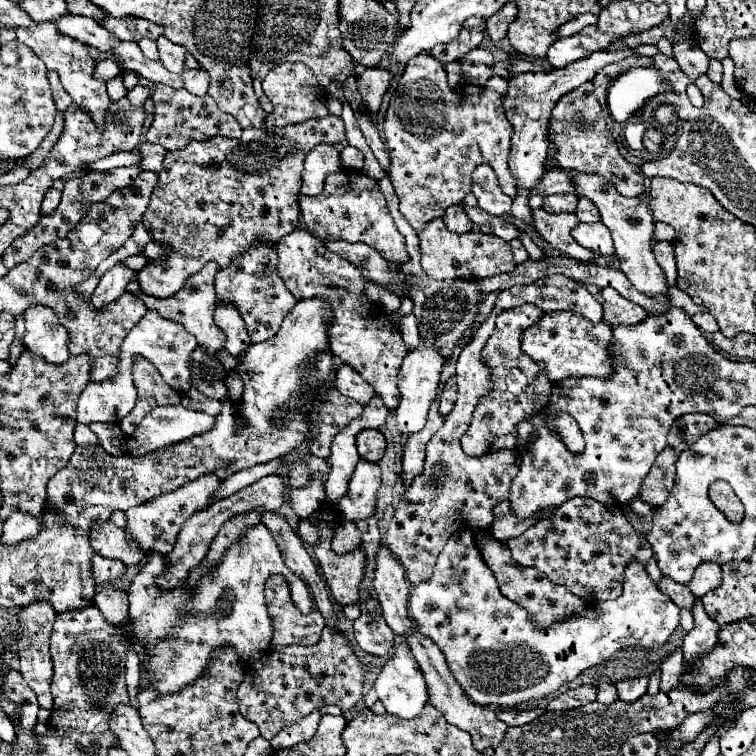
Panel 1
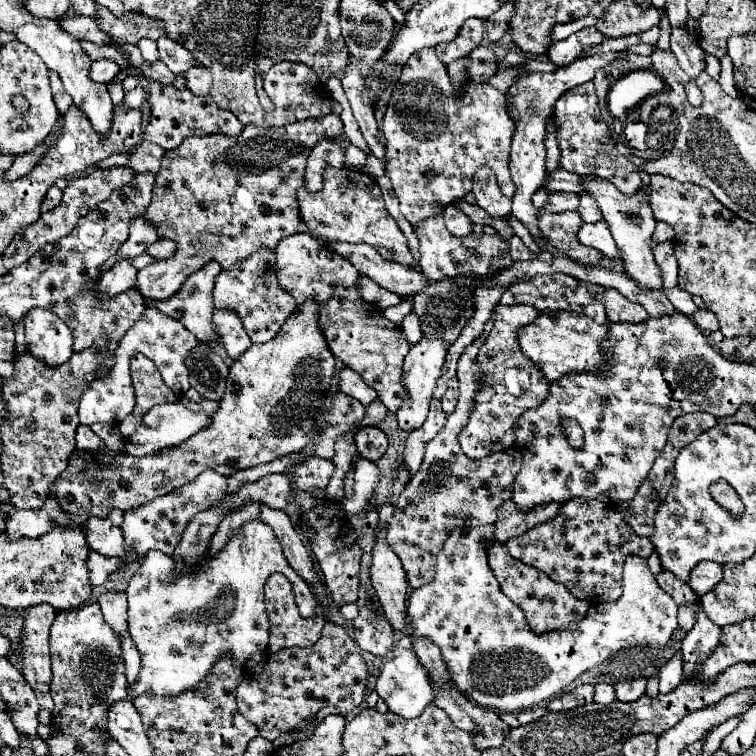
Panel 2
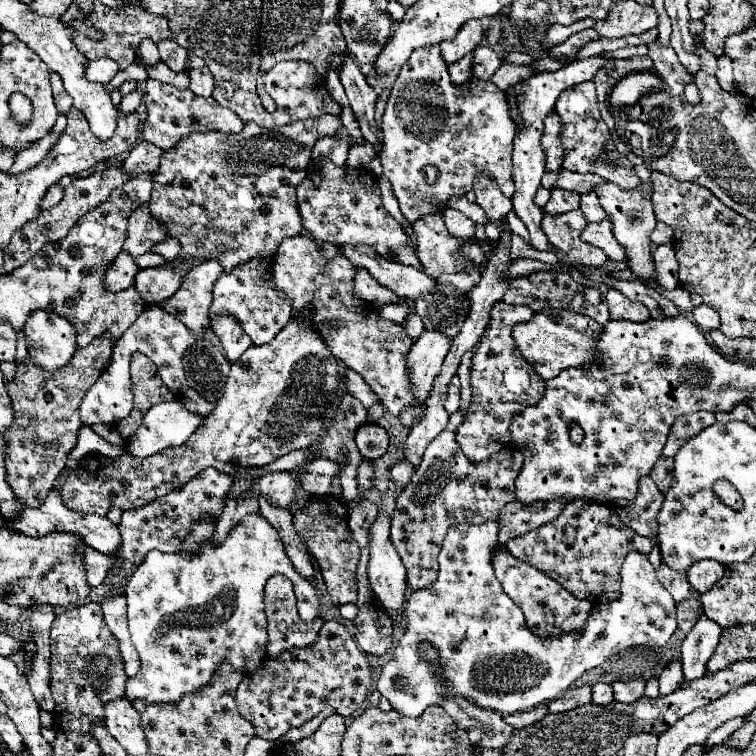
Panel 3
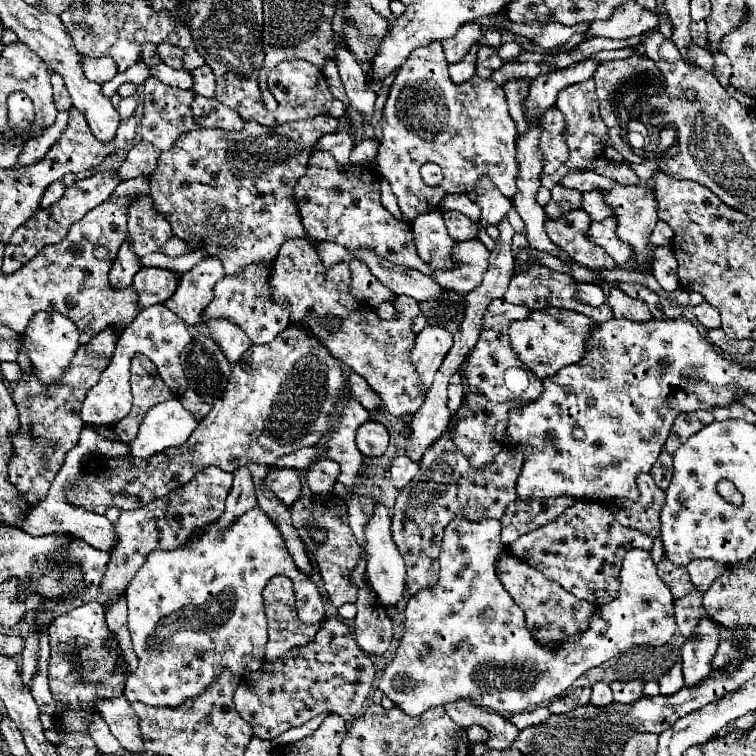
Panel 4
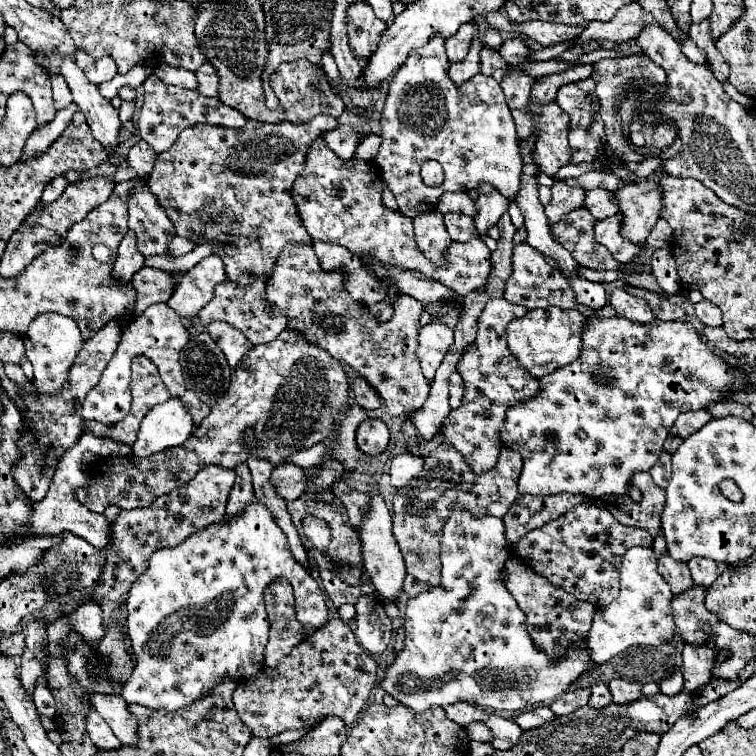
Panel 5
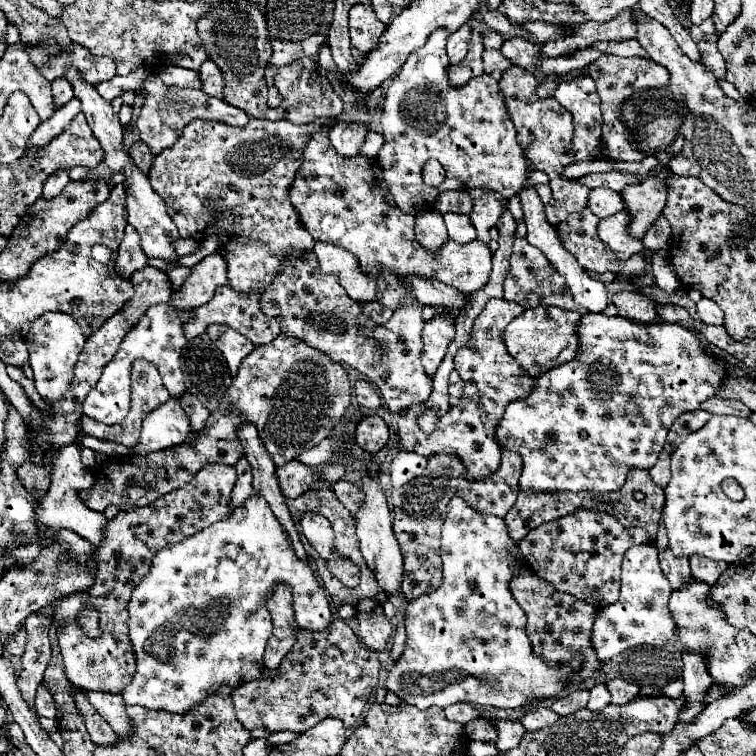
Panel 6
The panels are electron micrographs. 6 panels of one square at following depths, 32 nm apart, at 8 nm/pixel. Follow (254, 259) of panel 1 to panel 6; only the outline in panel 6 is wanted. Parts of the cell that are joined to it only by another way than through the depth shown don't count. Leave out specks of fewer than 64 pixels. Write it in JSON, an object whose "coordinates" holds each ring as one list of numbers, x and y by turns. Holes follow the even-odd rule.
{"coordinates":[[220,286,216,290,214,298,208,304,196,308,194,314,190,316,190,320,186,320,182,324,186,340,192,340,194,336,202,334,206,330,206,326,210,326,210,324,226,324,226,326,238,330,240,334,244,334,256,346,272,342,278,336,280,326,278,326,278,322,270,322,266,316,262,316,262,312,258,308,258,298,260,298,260,294,258,296,254,296,254,294,238,294,238,292,230,290,230,286]]}

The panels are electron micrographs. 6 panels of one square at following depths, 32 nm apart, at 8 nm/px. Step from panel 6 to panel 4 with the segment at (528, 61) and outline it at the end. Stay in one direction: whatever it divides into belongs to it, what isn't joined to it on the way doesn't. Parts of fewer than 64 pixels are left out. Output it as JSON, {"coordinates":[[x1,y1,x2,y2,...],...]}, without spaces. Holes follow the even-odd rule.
{"coordinates":[[506,42,506,44,502,44,500,50,498,50,498,54,500,54,500,58,502,58,504,62,516,62,516,58,518,58,522,52,524,52,524,50,522,50,522,46,520,46,518,42]]}

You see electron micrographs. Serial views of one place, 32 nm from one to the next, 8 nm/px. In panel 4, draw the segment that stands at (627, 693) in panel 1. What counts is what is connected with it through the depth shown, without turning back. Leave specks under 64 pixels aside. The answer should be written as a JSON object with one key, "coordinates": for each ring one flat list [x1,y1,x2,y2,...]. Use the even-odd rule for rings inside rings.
{"coordinates":[[616,680,616,682,610,684,610,688,612,688,612,694,614,694,614,702,632,704,632,702,636,702,638,698,642,698,642,688,644,688,644,684,642,684,642,682,634,682,634,680,630,680,630,682,620,682,620,680]]}

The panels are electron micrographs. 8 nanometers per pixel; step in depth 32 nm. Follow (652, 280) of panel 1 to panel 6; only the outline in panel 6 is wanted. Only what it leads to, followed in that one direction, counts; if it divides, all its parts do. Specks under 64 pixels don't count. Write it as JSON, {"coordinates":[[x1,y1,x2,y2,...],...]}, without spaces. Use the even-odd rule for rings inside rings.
{"coordinates":[[648,176,644,182,636,186,628,186,624,194,624,206,632,216,630,232,638,238,644,236,644,232,652,226,652,222,662,214,662,208,666,206,668,188,666,178]]}

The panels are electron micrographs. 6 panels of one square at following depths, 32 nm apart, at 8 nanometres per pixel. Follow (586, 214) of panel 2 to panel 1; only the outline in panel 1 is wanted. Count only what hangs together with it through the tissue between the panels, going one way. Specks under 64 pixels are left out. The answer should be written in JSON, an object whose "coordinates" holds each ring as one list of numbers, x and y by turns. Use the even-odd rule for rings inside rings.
{"coordinates":[[580,198,578,208,576,208,576,216,580,218,580,222,598,222,600,220,598,208,588,198]]}

